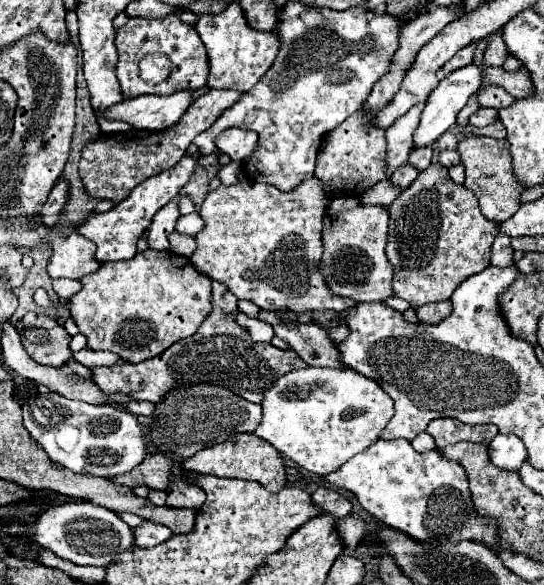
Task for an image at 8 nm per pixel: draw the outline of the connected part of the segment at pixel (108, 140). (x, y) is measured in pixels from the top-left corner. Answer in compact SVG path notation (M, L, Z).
M210 89L208 93L200 95L190 105L190 109L182 115L182 119L174 127L168 127L166 131L130 129L126 133L98 135L94 141L84 145L82 159L78 163L78 171L80 171L86 193L92 199L110 199L114 203L124 201L136 185L140 185L148 177L154 177L154 175L174 167L186 155L194 137L198 133L202 133L206 127L210 127L224 109L232 107L240 95L242 93L238 93L238 91Z

